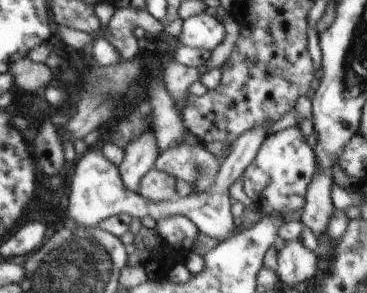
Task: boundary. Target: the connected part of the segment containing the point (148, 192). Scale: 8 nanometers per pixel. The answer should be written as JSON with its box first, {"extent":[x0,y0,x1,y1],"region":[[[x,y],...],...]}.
{"extent":[136,167,177,202],"region":[[[154,167],[142,177],[136,192],[153,202],[172,201],[177,197],[176,180],[173,175]]]}

